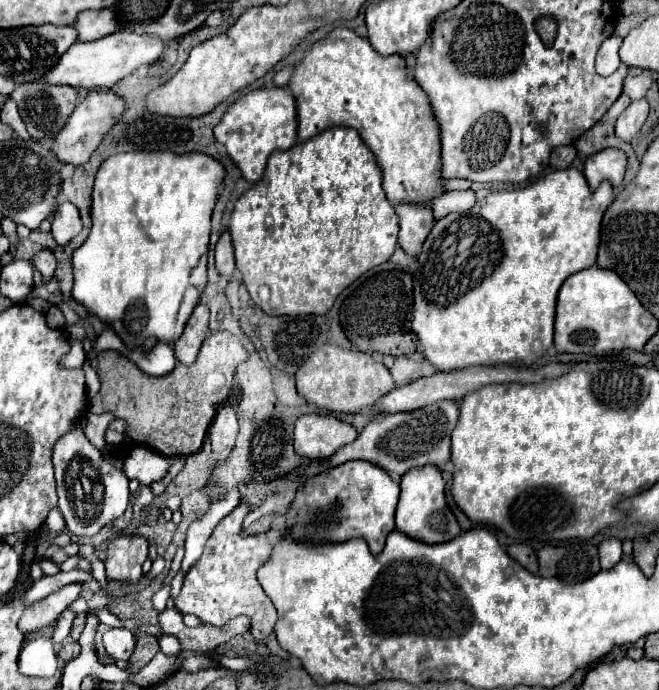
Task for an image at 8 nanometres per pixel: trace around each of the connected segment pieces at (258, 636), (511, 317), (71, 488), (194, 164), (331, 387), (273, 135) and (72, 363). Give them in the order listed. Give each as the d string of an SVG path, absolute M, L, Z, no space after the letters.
M240 503L224 521L218 523L216 531L212 533L212 537L204 547L202 557L186 573L182 591L174 601L180 613L192 613L202 623L220 627L220 629L230 619L238 615L248 615L252 637L256 641L264 641L274 631L276 609L268 599L268 595L264 595L264 589L256 579L256 571L260 563L268 559L268 555L272 553L272 547L280 541L282 533L276 529L270 529L262 535L242 535L242 521L248 513L250 513L250 505Z
M568 167L562 171L552 171L546 177L540 177L536 183L512 189L512 191L496 191L490 193L488 197L476 201L476 205L466 211L466 213L450 213L442 219L438 219L424 243L424 249L420 253L418 261L418 271L414 275L414 319L412 319L412 331L420 339L420 351L424 357L438 369L438 371L452 371L452 369L462 369L470 365L496 365L496 363L534 363L536 361L536 351L534 343L538 339L538 359L544 357L552 345L552 335L554 335L554 307L556 307L556 295L560 285L574 273L588 269L590 265L596 263L596 253L600 245L600 223L604 211L612 205L614 193L612 193L610 181L602 181L596 191L592 191L584 179L584 173Z
M76 423L76 427L56 443L52 461L56 469L58 509L72 535L96 535L104 525L122 517L130 501L128 477L102 457L102 453L84 435L80 423Z
M116 153L100 165L92 193L92 231L72 257L72 297L108 323L126 347L140 347L142 339L148 337L172 345L182 335L184 323L198 305L208 281L206 253L210 215L218 201L218 187L224 175L224 165L204 153Z
M324 345L302 363L296 373L296 387L298 395L302 395L310 405L334 413L358 413L364 407L376 405L380 397L396 387L396 383L384 363L376 361L370 353Z
M270 87L256 89L244 97L240 97L224 115L224 119L216 125L216 141L222 143L232 157L232 161L240 167L242 175L256 183L266 167L266 161L272 151L290 149L296 141L298 117L296 117L296 99L288 87Z
M74 341L70 353L62 359L62 365L76 369L76 367L82 367L84 359L86 359L86 355L84 355L84 349L82 349L82 341Z

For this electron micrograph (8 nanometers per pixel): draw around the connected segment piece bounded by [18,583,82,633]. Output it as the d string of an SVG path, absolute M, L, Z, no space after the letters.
M70 583L54 593L50 593L48 597L36 601L34 605L30 605L28 609L24 609L22 617L20 617L20 631L24 633L32 633L38 631L42 627L52 625L58 615L72 603L78 599L82 585L80 583Z

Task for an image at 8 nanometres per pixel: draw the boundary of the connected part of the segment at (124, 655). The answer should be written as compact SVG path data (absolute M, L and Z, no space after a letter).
M108 629L104 633L104 647L106 647L106 653L114 659L124 659L128 661L132 651L134 651L134 645L136 645L136 639L134 639L134 633L128 631L128 629Z

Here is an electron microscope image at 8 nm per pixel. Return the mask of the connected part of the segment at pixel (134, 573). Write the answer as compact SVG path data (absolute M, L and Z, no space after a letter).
M120 535L106 551L106 577L120 583L140 581L142 563L148 557L148 541L142 535Z

